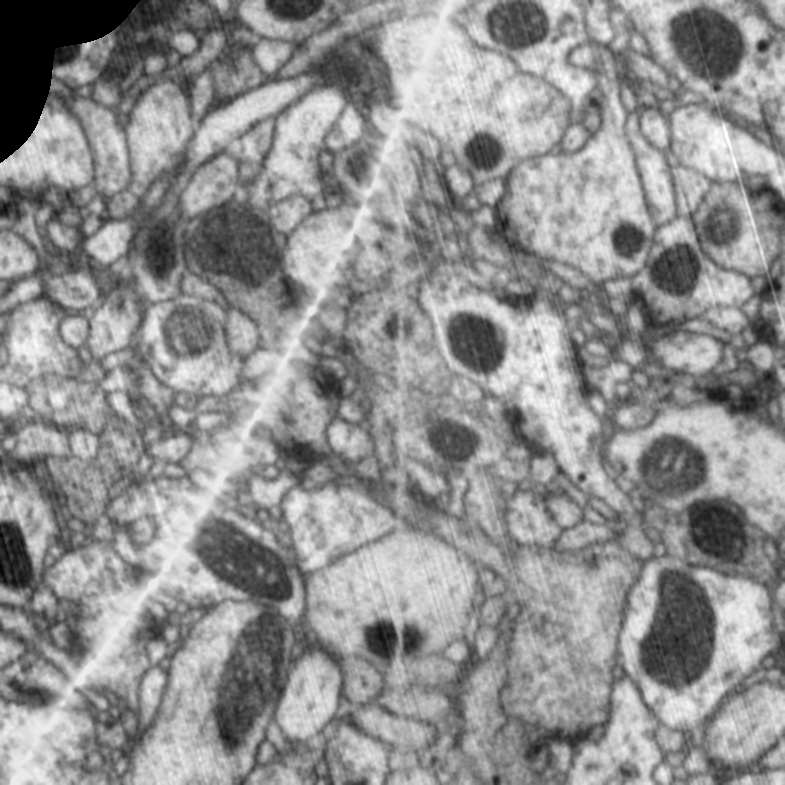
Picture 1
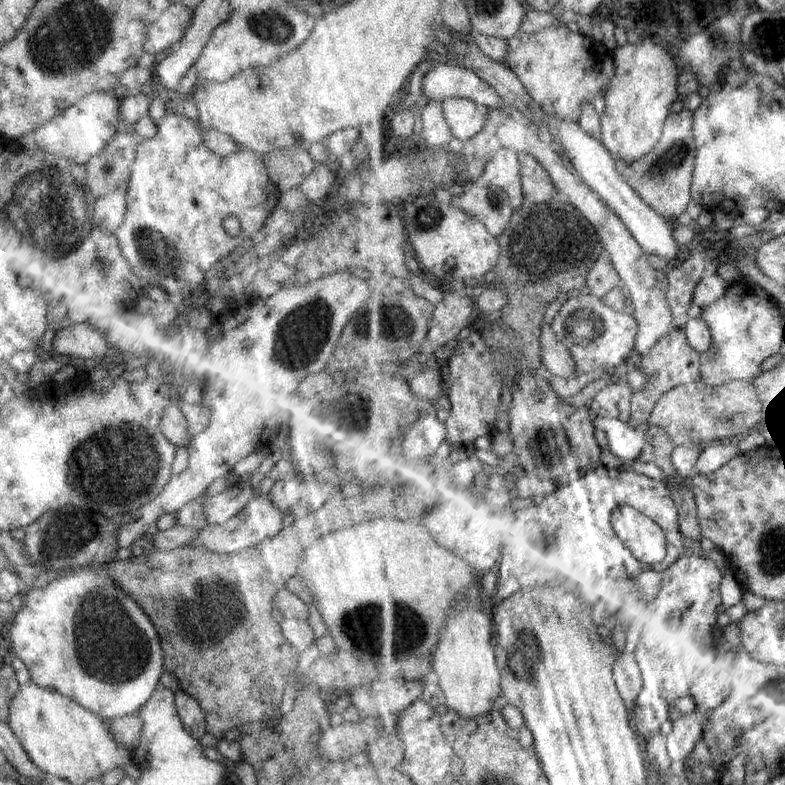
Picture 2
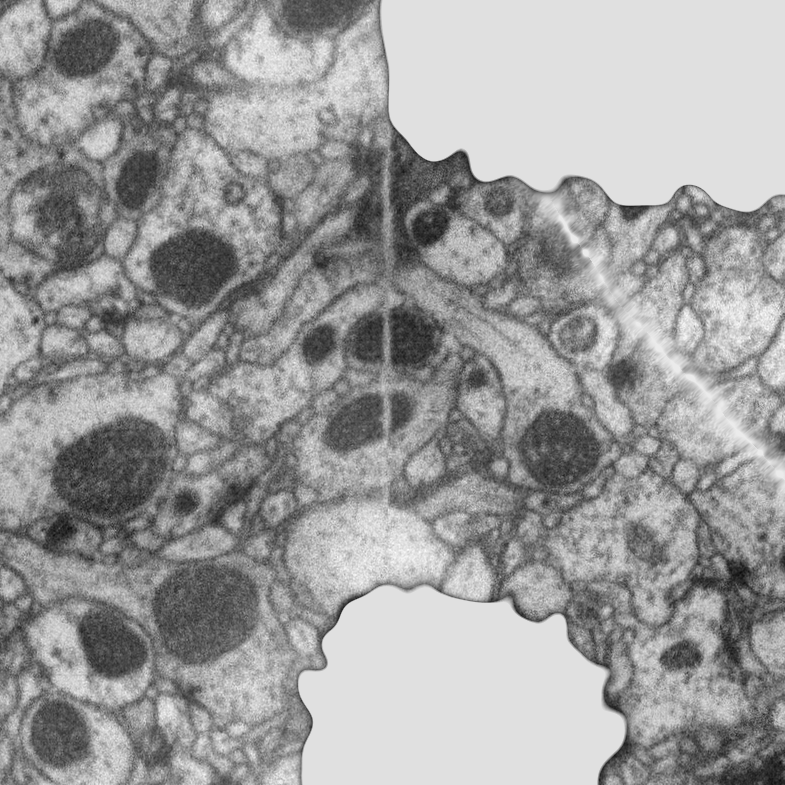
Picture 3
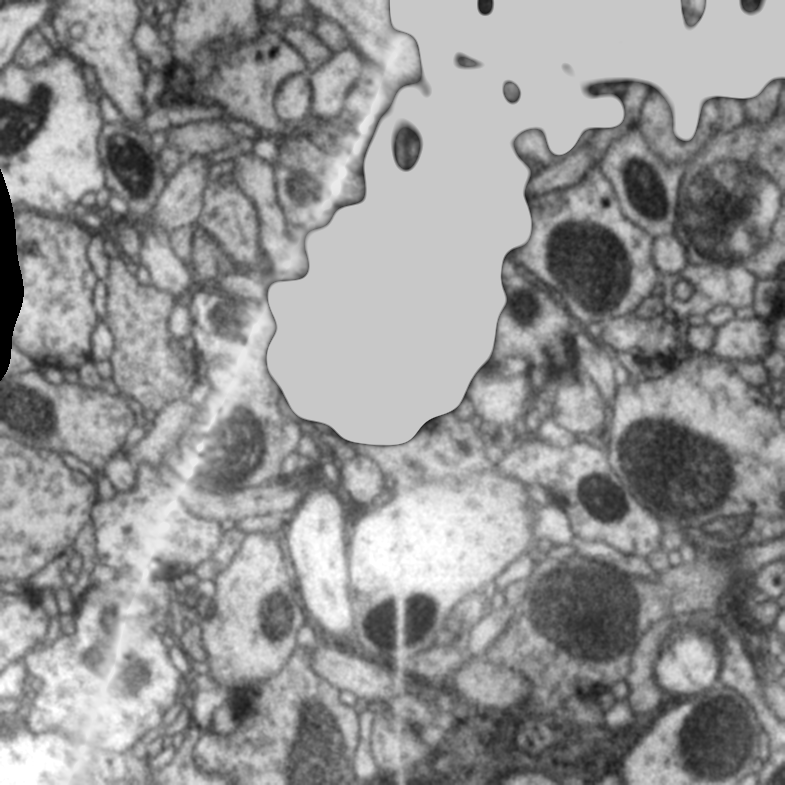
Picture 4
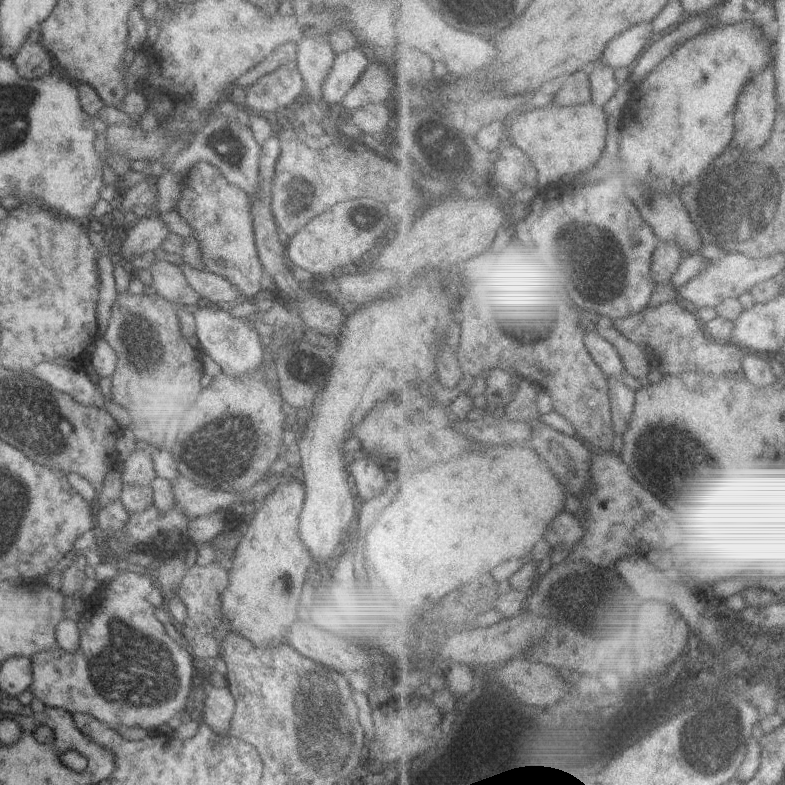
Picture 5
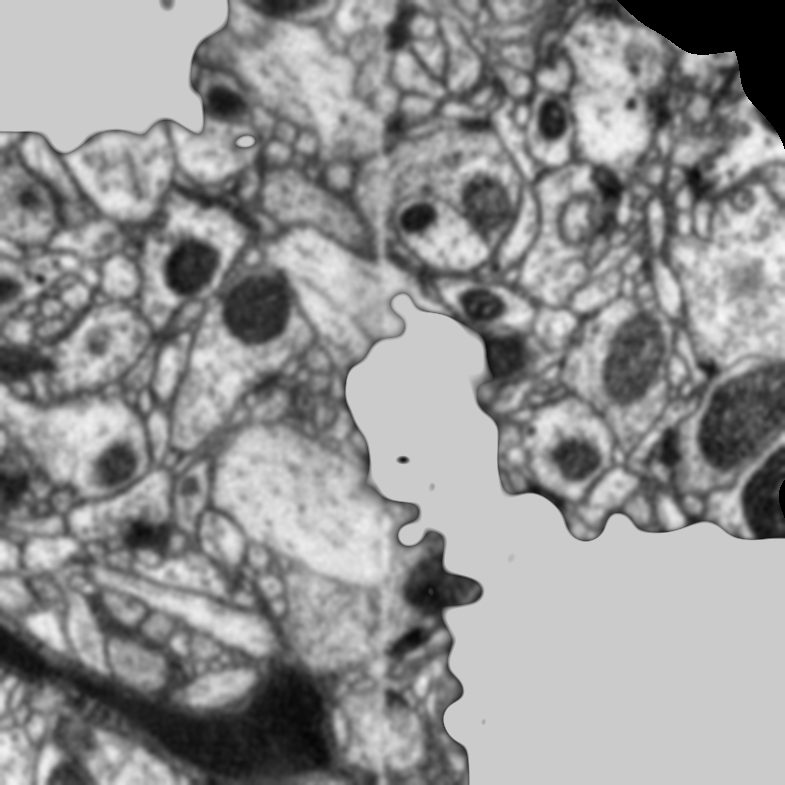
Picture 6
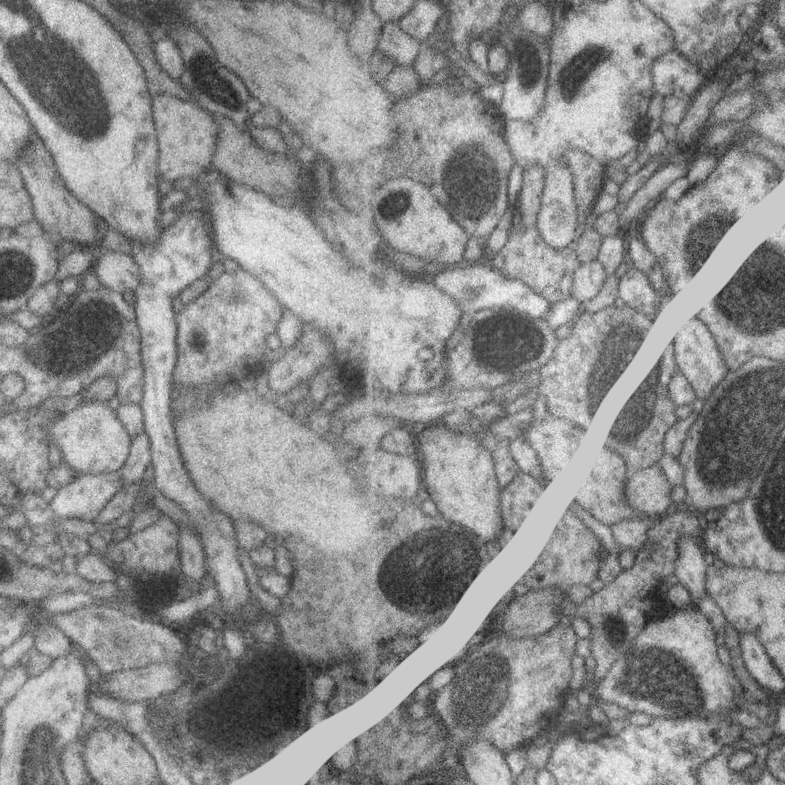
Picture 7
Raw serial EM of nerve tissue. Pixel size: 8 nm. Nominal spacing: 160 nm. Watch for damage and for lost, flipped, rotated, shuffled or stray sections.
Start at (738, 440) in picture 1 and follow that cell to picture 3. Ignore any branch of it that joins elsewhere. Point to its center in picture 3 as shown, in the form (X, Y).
(98, 447)

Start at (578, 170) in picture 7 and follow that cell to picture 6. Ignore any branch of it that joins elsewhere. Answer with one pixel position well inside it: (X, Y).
(551, 273)

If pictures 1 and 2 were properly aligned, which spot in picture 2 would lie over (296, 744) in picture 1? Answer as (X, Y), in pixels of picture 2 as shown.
(491, 742)

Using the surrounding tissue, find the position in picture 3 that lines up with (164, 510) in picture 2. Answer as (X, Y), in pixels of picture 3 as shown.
(164, 514)

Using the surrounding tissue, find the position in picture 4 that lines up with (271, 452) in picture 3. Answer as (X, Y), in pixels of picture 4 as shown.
(516, 452)

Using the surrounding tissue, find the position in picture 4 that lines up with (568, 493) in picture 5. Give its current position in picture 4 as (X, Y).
(565, 500)

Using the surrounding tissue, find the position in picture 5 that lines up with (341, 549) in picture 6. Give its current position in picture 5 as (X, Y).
(443, 549)

